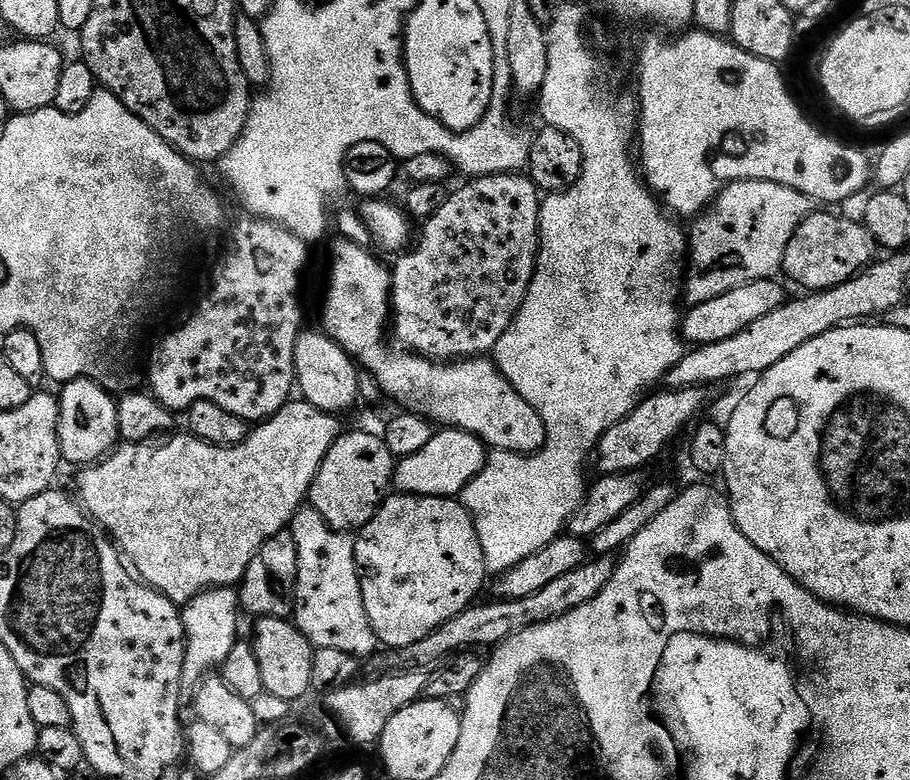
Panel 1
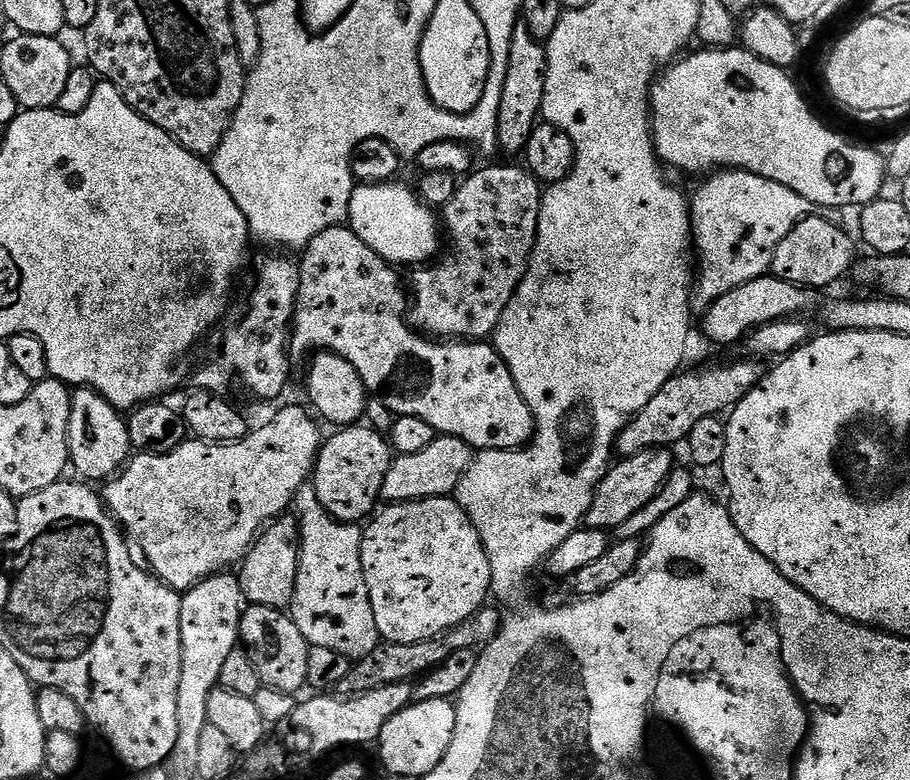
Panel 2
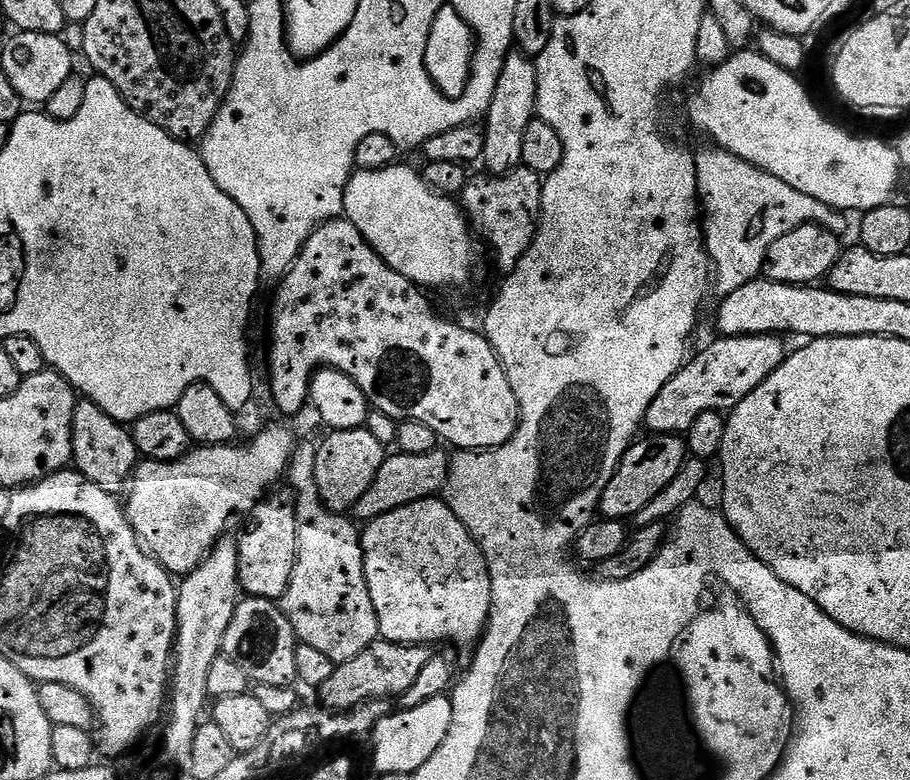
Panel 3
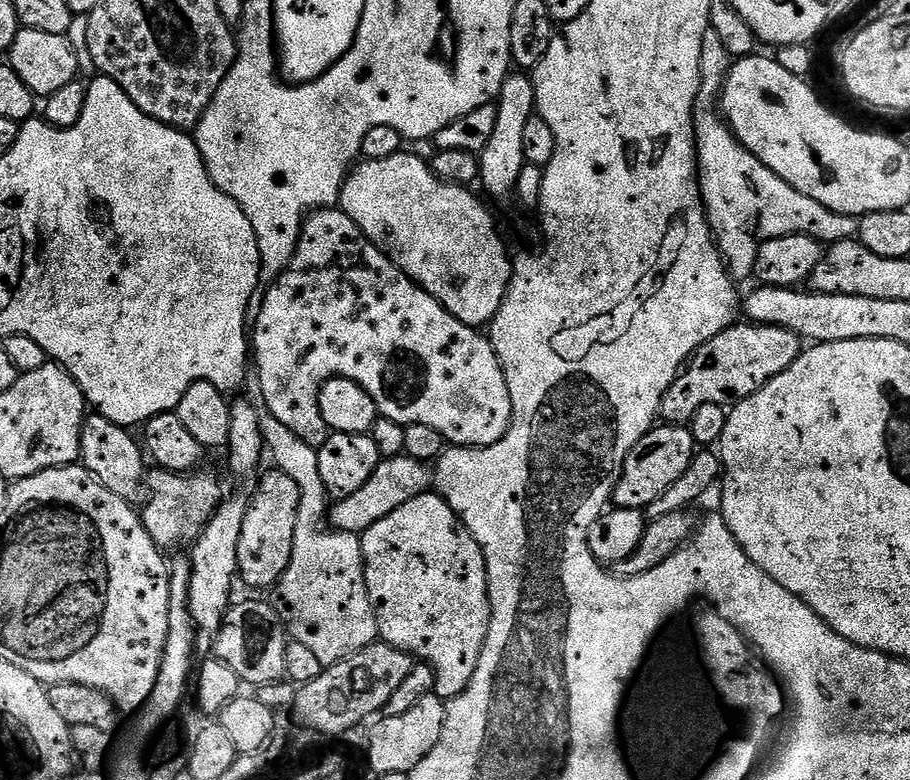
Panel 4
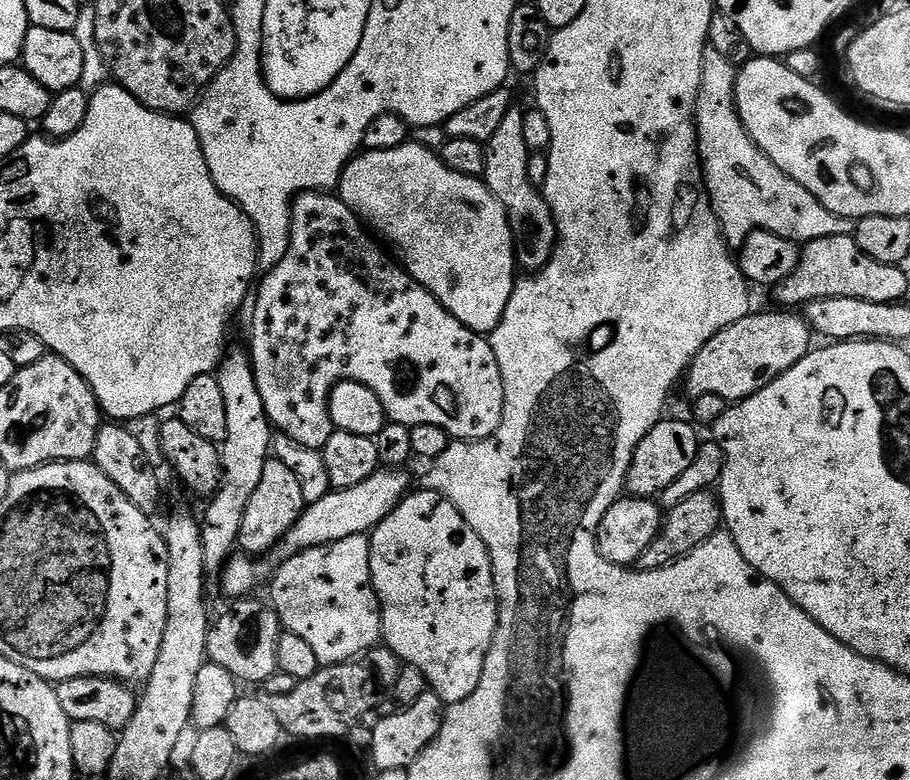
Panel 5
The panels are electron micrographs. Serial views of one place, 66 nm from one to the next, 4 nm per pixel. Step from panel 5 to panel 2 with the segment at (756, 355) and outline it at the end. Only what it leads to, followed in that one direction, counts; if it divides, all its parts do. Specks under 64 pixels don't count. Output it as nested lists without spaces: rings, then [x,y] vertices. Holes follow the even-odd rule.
[[[751,359],[736,360],[733,364],[712,364],[709,368],[700,368],[697,372],[681,371],[666,382],[666,386],[662,386],[662,390],[658,390],[658,394],[654,394],[654,398],[650,398],[650,402],[646,406],[642,406],[642,410],[632,421],[621,430],[616,438],[615,451],[621,457],[633,456],[647,448],[668,448],[679,442],[687,441],[690,430],[694,430],[694,422],[698,422],[707,416],[715,416],[724,414],[724,411],[735,409],[737,402],[744,397],[747,392],[762,379],[762,371]]]

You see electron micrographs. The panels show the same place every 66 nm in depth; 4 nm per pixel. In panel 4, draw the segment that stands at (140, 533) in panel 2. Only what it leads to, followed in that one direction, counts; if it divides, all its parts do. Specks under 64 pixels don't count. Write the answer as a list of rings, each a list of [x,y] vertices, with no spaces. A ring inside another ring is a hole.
[[[163,470],[149,471],[146,476],[146,503],[142,508],[142,519],[150,538],[154,538],[157,548],[169,550],[176,548],[179,544],[191,545],[205,526],[210,522],[210,518],[216,513],[216,507],[220,505],[222,493],[220,493],[220,480],[212,472],[205,470],[193,470],[187,474],[182,472],[166,472]]]

